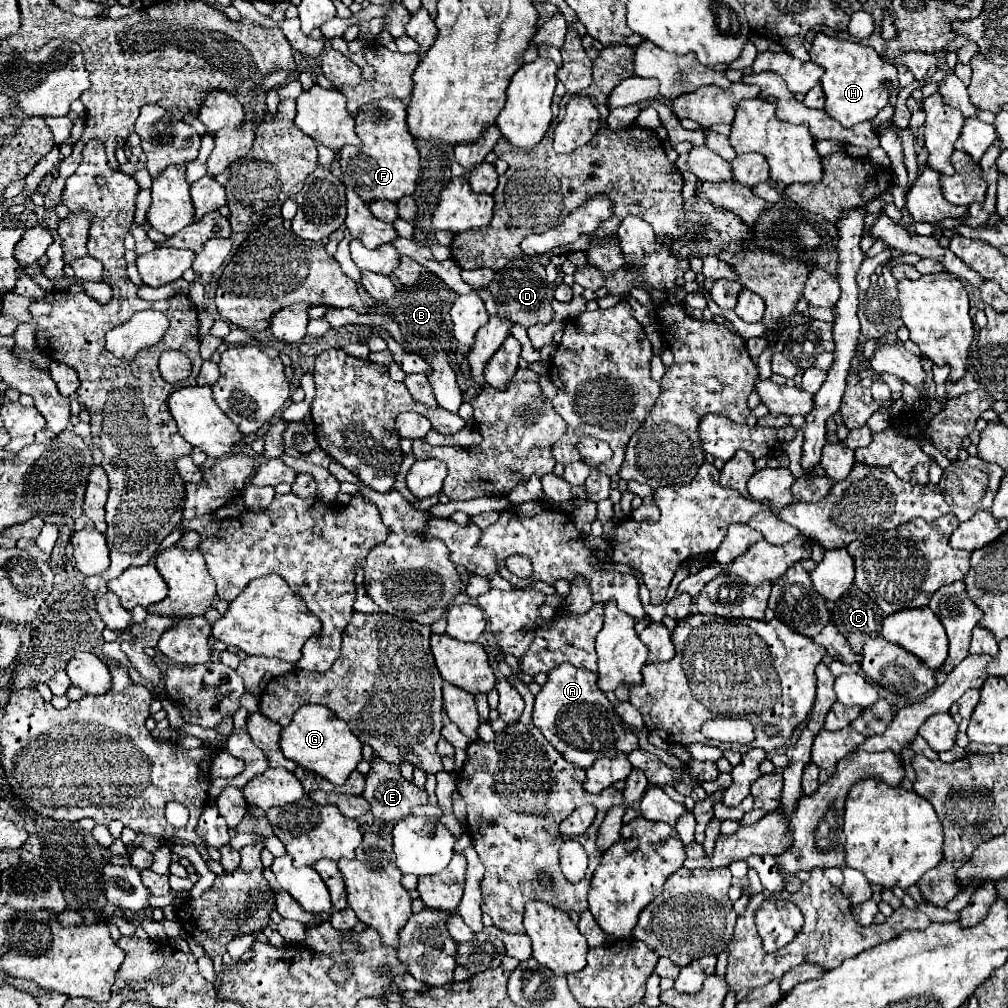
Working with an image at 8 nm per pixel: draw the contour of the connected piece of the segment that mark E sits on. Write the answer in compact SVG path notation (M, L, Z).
M375 755L373 761L371 761L371 771L367 773L367 783L365 783L363 797L371 805L373 817L377 817L381 821L399 821L399 819L411 815L411 811L415 807L421 807L421 805L429 803L429 797L427 797L425 789L419 789L413 781L407 781L401 775L399 765L387 763L379 755Z

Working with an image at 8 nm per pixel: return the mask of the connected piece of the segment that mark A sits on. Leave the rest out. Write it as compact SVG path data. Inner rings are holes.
M563 663L547 675L547 683L535 695L533 723L565 761L583 769L591 767L601 757L615 757L617 751L631 753L633 749L641 749L639 739L615 717L609 699L595 689L595 673L577 669L571 663Z

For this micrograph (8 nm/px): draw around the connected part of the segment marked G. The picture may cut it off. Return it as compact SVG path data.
M325 705L301 707L293 715L293 721L287 727L283 727L279 745L287 759L325 777L333 785L343 785L361 761L361 741L351 733L349 725L345 721L339 721L333 715L333 711Z

